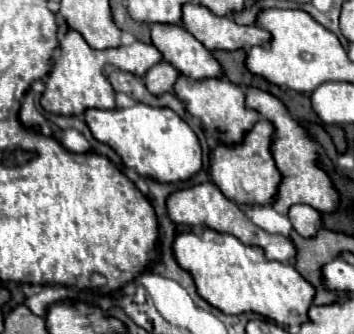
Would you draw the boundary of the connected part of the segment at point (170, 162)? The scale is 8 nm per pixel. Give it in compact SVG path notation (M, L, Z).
M135 104L131 108L115 110L87 110L85 120L99 142L109 144L123 160L123 164L135 170L139 176L155 182L183 182L195 176L201 166L201 146L195 132L185 120L181 120L171 108L153 108L147 104Z

